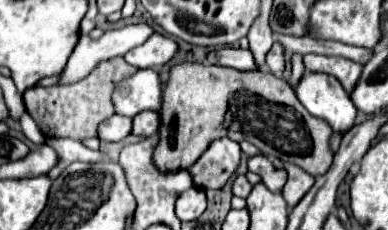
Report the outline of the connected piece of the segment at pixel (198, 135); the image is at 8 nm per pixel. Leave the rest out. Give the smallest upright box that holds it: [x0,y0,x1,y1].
[154,62,334,176]

